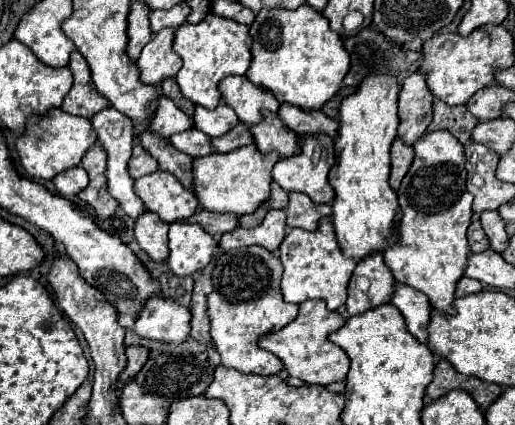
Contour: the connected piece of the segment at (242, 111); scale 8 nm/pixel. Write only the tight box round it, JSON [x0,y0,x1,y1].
[219,76,277,124]

